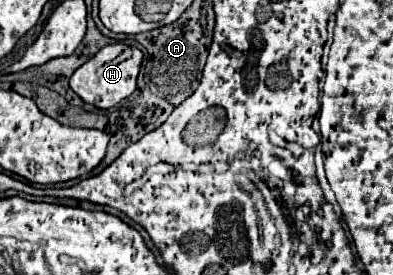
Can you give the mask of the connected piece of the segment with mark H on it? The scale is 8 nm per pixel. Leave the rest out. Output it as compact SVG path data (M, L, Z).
M113 44L113 46L105 46L101 48L91 60L87 60L83 66L79 66L75 70L75 74L71 76L71 88L73 92L85 102L85 104L93 104L97 108L113 108L115 104L119 104L121 100L125 100L127 96L131 96L137 88L137 74L141 70L141 50L133 48L133 46L125 46L125 44Z

